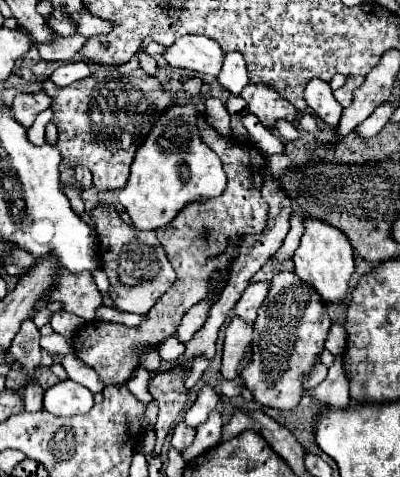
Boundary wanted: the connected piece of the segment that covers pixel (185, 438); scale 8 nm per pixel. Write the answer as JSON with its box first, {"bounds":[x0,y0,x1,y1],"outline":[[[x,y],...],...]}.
{"bounds":[172,422,196,450],"outline":[[[178,422],[174,428],[174,434],[172,434],[172,446],[178,450],[184,450],[186,446],[192,444],[194,434],[196,434],[196,430],[186,426],[186,422]]]}

